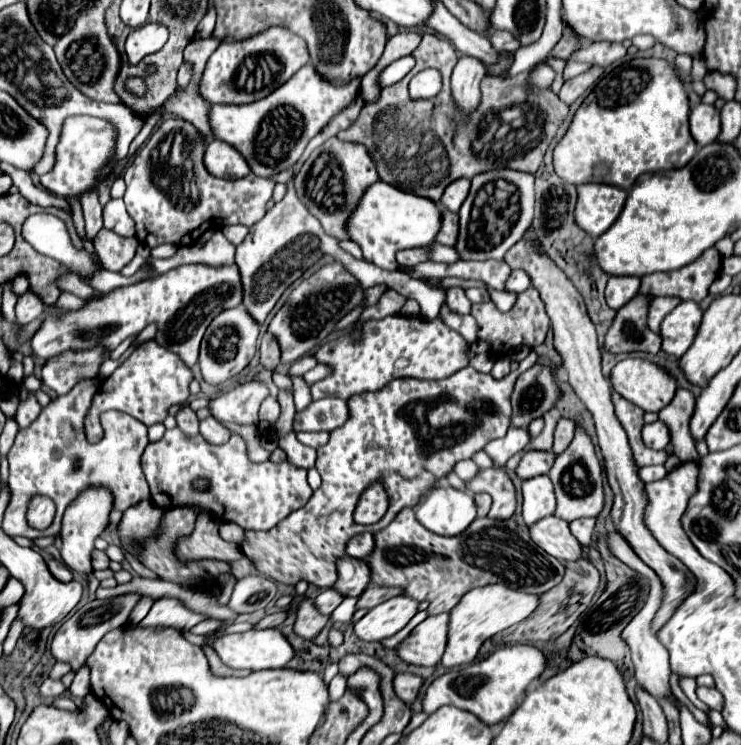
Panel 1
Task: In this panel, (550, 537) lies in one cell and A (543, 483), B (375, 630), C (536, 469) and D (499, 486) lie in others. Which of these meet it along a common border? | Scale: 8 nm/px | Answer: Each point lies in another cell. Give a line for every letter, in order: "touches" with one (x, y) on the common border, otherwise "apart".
A: touches (540, 518)
B: apart
C: apart
D: apart

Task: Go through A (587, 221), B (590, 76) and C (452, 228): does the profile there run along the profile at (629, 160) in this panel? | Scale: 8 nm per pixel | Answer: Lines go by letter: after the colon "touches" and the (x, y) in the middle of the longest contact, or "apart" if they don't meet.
A: touches (603, 183)
B: touches (596, 80)
C: apart

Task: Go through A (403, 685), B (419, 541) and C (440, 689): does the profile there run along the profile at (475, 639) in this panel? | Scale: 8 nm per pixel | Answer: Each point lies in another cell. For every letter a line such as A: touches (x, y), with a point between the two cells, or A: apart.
A: apart
B: touches (487, 585)
C: touches (462, 665)

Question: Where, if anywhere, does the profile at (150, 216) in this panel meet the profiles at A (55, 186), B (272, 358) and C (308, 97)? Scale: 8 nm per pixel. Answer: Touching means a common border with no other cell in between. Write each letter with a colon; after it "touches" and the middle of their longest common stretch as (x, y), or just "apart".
A: apart
B: apart
C: touches (259, 175)

